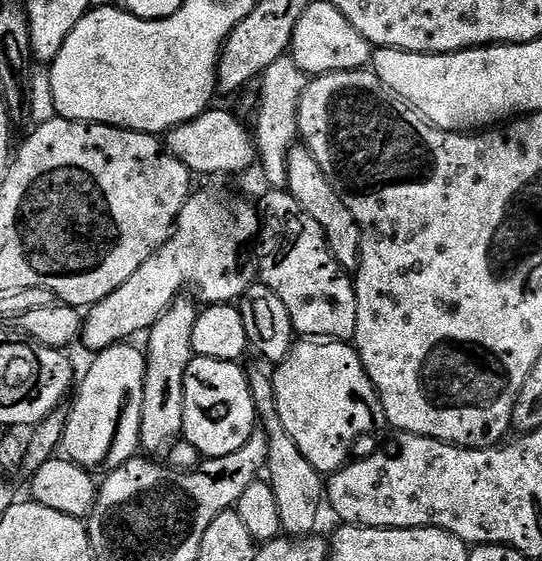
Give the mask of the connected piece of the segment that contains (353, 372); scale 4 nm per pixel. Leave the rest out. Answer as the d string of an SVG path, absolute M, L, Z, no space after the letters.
M306 337L295 342L289 357L277 364L273 372L274 396L284 421L284 429L304 457L318 470L319 475L329 477L341 467L351 462L350 450L357 445L358 439L370 435L378 426L386 423L386 411L378 396L378 390L372 385L357 350L346 341L327 341L321 337Z

